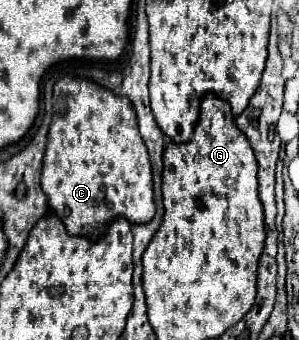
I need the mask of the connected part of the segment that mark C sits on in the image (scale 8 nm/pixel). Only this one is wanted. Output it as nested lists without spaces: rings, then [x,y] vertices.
[[[65,76],[53,88],[53,110],[55,112],[43,158],[41,188],[51,210],[59,216],[59,220],[63,220],[67,232],[97,240],[97,236],[107,232],[107,224],[119,216],[131,224],[151,222],[155,216],[151,164],[143,138],[137,130],[137,116],[131,108],[131,102],[125,96],[115,96],[109,88],[103,88],[93,80]]]

